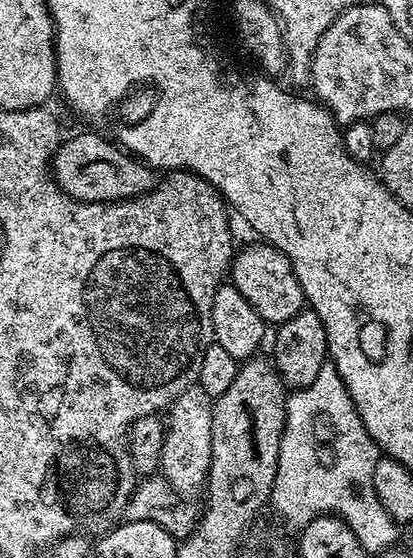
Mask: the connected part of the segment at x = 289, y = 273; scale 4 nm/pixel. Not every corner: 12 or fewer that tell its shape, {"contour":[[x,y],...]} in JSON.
{"contour":[[254,242],[234,256],[230,282],[264,323],[305,307],[285,253]]}

